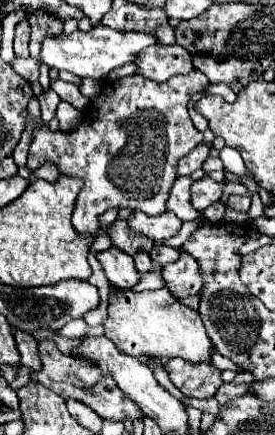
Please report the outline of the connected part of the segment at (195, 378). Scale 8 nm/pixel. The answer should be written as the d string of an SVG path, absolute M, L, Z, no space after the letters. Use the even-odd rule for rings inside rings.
M173 358L163 364L171 382L191 398L211 398L221 386L219 370L213 364L189 364L181 358Z

